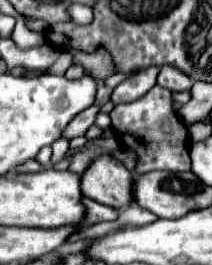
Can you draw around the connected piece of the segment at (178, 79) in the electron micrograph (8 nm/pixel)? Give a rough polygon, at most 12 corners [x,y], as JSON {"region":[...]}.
{"region":[[163,65],[157,85],[171,93],[189,91],[193,81],[183,71]]}

